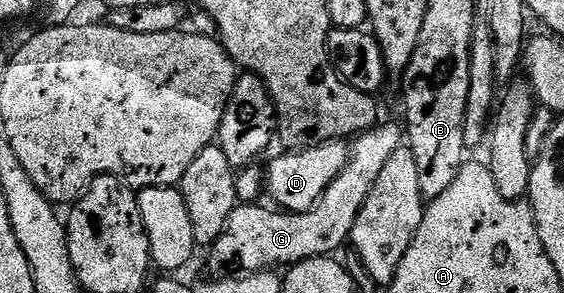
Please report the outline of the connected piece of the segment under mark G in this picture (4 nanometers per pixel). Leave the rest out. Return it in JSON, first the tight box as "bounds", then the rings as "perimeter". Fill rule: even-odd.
{"bounds":[210,123,404,275],"perimeter":[[[379,123],[373,129],[369,129],[367,133],[361,134],[353,142],[350,150],[350,162],[346,164],[346,170],[328,187],[328,191],[319,199],[316,207],[312,207],[307,213],[287,213],[274,207],[265,209],[262,203],[239,204],[238,208],[232,211],[226,224],[226,230],[222,232],[222,238],[214,242],[212,246],[214,254],[210,257],[211,267],[218,269],[222,264],[235,265],[236,268],[243,269],[240,271],[247,275],[261,270],[270,271],[278,267],[274,265],[289,267],[308,259],[337,254],[337,249],[342,244],[345,246],[349,242],[350,232],[356,223],[356,215],[360,215],[360,207],[364,207],[376,179],[380,179],[380,171],[384,171],[384,163],[388,163],[388,159],[392,159],[394,152],[403,148],[403,145],[404,129],[401,124]]]}

